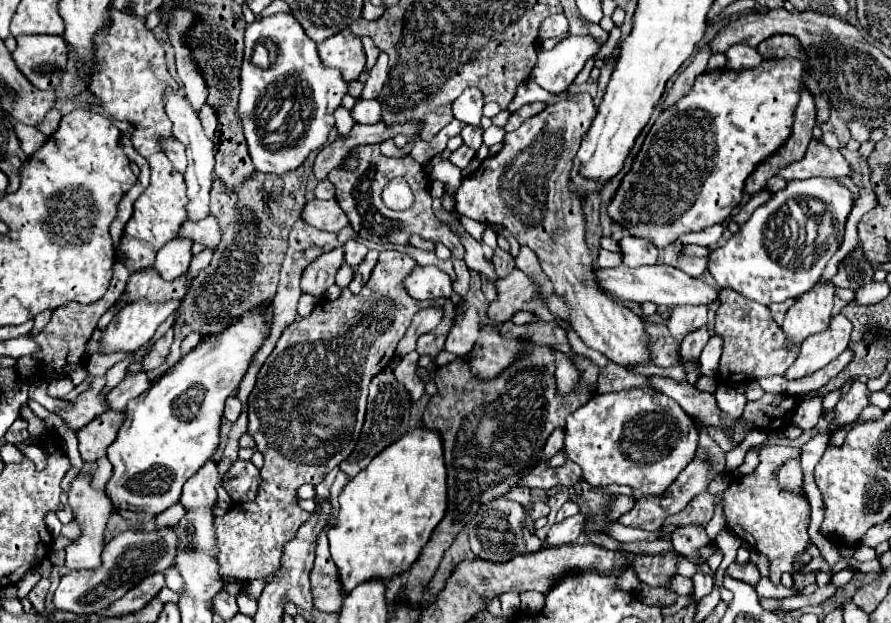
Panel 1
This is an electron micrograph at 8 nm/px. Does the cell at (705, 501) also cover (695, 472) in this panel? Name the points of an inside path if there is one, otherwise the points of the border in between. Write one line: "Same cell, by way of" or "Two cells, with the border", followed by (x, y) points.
Two cells, with the border (665, 525), (665, 520), (668, 517), (685, 509), (686, 505), (698, 493), (708, 492)

